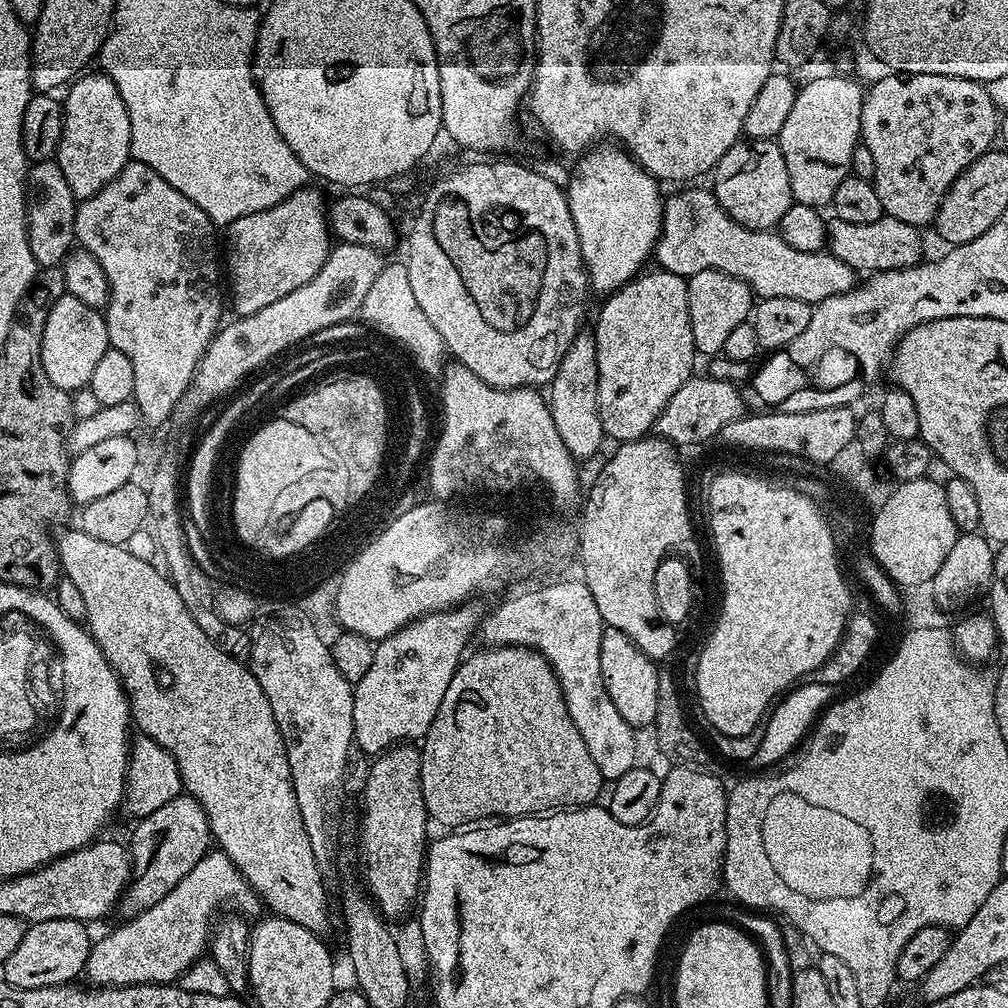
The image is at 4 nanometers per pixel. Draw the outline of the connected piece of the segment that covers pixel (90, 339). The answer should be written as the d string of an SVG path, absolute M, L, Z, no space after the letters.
M67 294L55 297L47 310L42 330L42 366L54 386L73 394L88 387L102 354L110 347L104 313Z

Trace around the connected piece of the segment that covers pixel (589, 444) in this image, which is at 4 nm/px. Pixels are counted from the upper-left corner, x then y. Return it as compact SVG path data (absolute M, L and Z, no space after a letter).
M591 331L577 332L574 342L570 342L558 366L558 374L554 374L551 385L547 389L546 399L550 414L554 418L554 426L558 426L558 434L562 442L566 442L566 450L570 450L570 454L576 457L577 461L584 462L590 459L599 450L600 443L605 443L606 440L598 410L596 338Z

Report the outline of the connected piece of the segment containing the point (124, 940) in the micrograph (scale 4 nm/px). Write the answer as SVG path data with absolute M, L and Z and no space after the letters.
M210 850L200 859L198 866L194 866L194 870L190 870L190 874L186 874L186 878L182 878L182 882L178 882L178 886L174 886L174 890L170 890L166 898L162 898L162 902L154 902L154 906L125 919L123 921L125 924L118 925L113 932L106 933L101 940L97 939L88 955L83 975L88 976L89 985L97 988L117 988L131 984L172 984L179 981L180 975L188 969L184 964L184 938L180 942L180 926L184 924L184 916L208 916L215 921L218 914L225 910L235 910L241 917L256 918L261 915L260 908L262 909L260 897L234 866L234 862L230 862L226 853Z

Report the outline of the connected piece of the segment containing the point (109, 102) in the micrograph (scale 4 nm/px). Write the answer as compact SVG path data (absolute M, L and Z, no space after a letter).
M103 71L81 74L67 85L68 97L63 97L64 125L62 138L54 157L54 163L62 170L70 190L77 201L90 198L102 190L130 163L130 114L118 86Z

